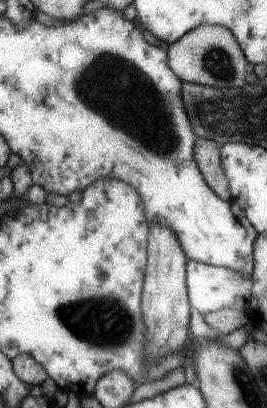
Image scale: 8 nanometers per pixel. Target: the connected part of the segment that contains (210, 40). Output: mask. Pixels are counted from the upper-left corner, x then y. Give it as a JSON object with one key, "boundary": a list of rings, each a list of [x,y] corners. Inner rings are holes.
{"boundary":[[[199,24],[199,27],[186,32],[177,42],[166,50],[170,67],[182,82],[209,85],[215,88],[245,86],[247,59],[233,33],[225,26],[217,24]]]}

